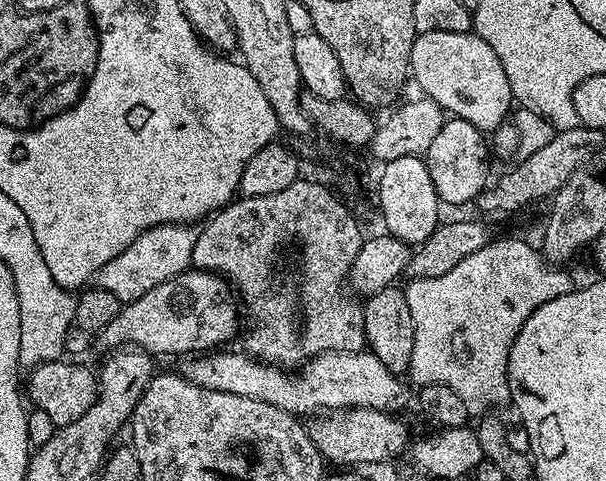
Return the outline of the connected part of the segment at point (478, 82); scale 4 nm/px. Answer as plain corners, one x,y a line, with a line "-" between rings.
475,31
417,33
408,60
411,80
416,80
423,96
438,103
452,117
460,117
481,131
491,131
509,120
508,108
514,105
510,79
506,79
503,63
494,55
494,49

